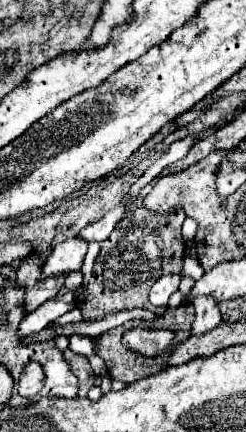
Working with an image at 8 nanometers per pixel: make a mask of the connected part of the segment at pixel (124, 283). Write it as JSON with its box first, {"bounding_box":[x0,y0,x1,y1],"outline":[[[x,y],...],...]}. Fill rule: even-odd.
{"bounding_box":[76,197,184,321],"outline":[[[142,197],[134,201],[132,211],[126,211],[118,221],[110,237],[102,243],[100,253],[94,263],[94,275],[76,307],[82,311],[84,321],[96,321],[110,313],[126,309],[148,309],[152,313],[164,313],[164,309],[152,307],[148,301],[148,291],[152,283],[166,273],[182,273],[184,239],[180,227],[184,223],[184,213],[176,211],[172,215],[150,213],[142,205]]]}

